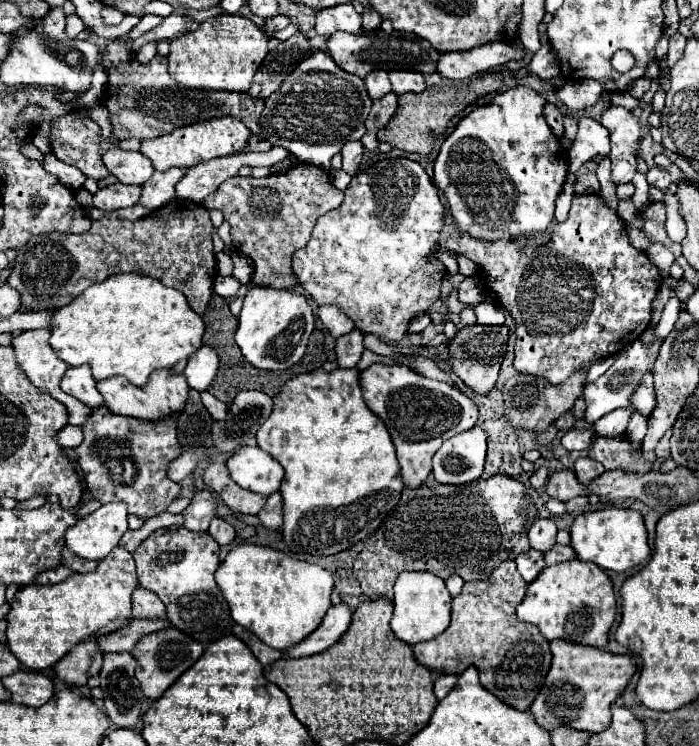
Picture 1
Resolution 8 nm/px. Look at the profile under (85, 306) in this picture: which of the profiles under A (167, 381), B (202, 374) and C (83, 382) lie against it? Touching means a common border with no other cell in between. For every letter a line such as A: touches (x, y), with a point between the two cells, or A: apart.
A: touches (130, 381)
B: touches (194, 351)
C: touches (88, 366)

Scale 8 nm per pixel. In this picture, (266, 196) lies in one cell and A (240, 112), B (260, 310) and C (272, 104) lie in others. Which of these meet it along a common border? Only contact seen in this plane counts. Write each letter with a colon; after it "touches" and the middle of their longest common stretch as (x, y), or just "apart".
A: apart
B: touches (270, 286)
C: touches (313, 164)

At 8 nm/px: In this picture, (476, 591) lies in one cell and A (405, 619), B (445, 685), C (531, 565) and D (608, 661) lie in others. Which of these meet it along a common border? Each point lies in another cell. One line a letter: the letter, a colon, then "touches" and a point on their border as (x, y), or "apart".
A: touches (444, 629)
B: touches (450, 673)
C: touches (519, 572)
D: touches (545, 676)

